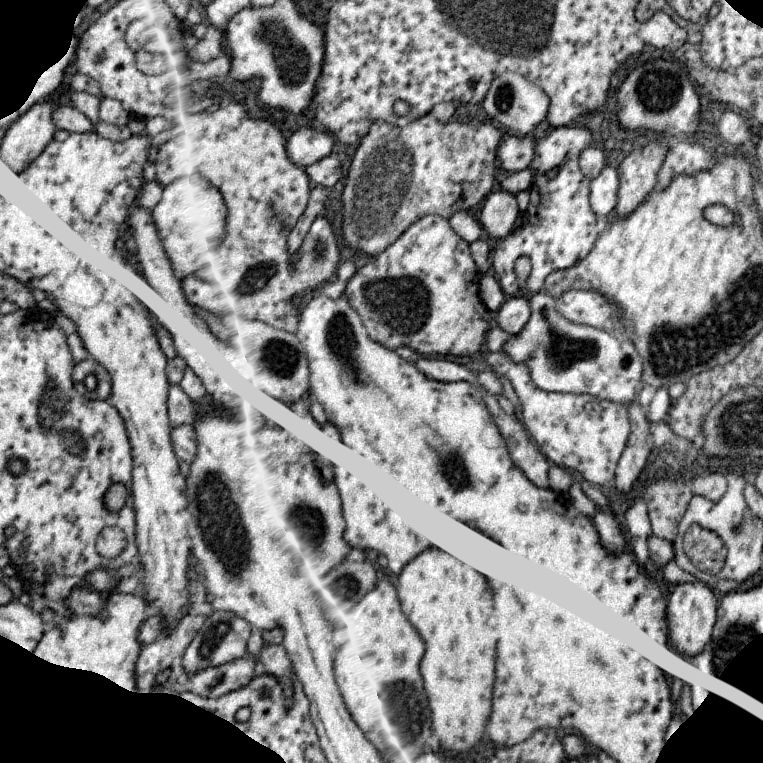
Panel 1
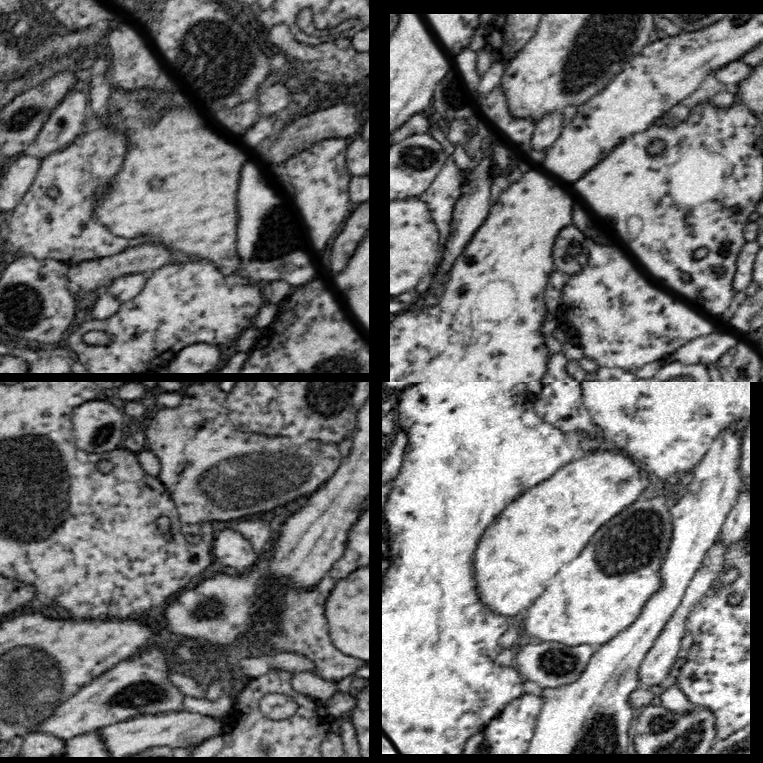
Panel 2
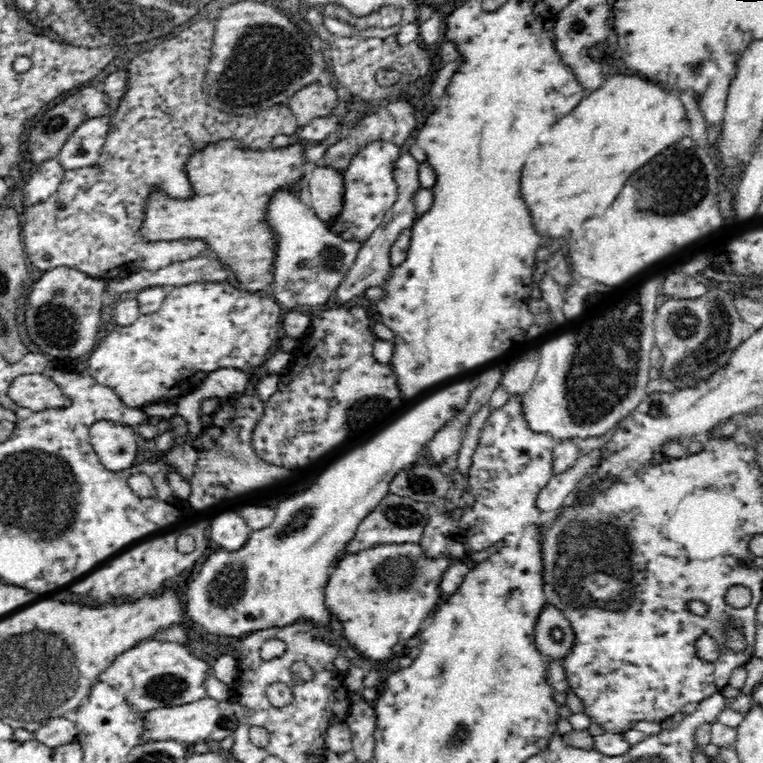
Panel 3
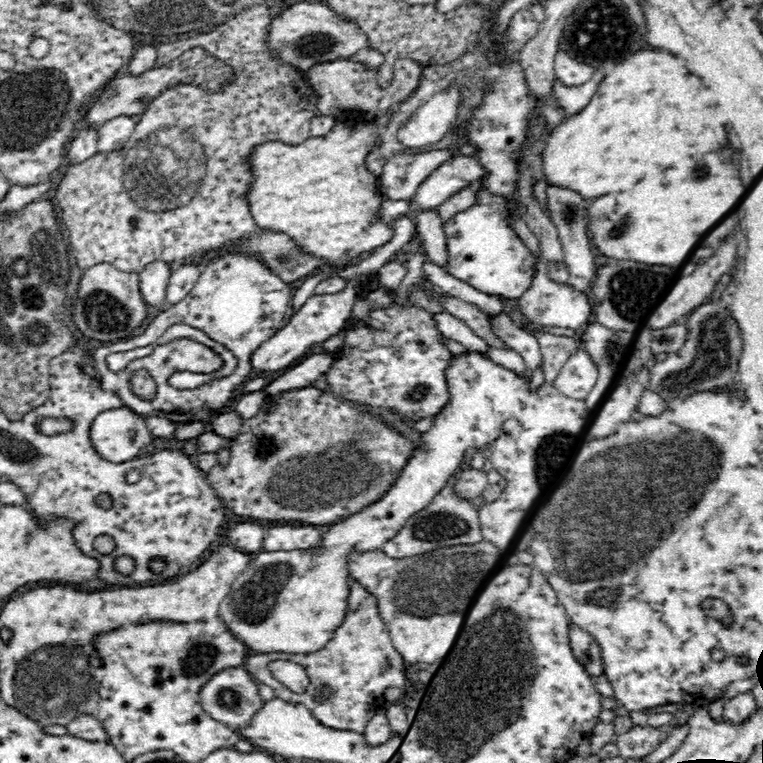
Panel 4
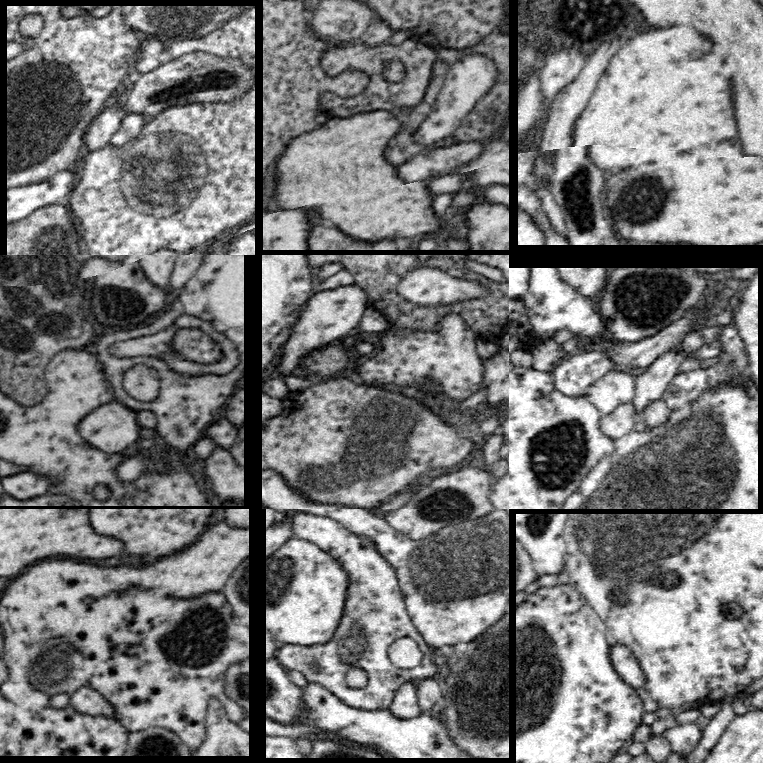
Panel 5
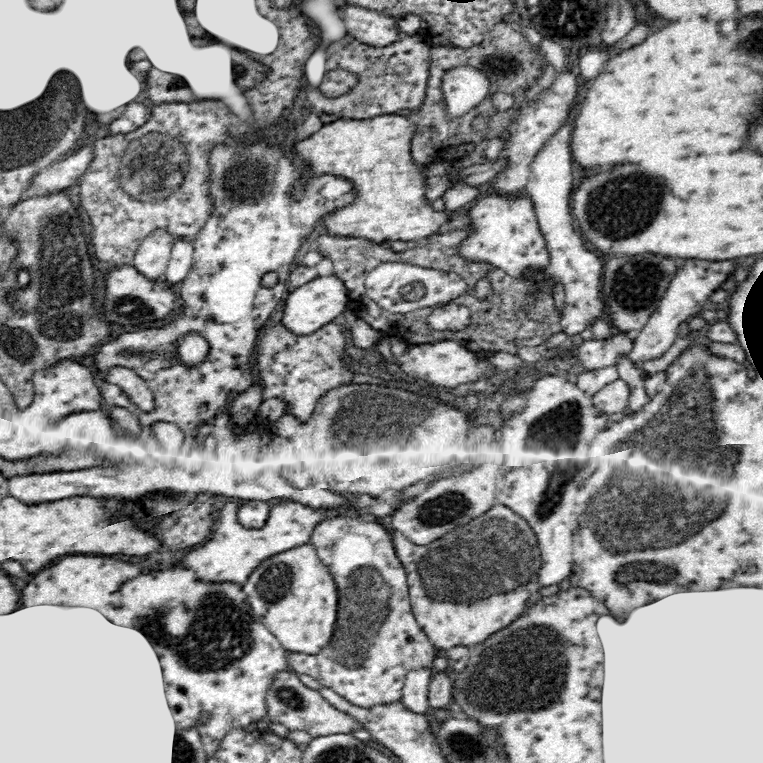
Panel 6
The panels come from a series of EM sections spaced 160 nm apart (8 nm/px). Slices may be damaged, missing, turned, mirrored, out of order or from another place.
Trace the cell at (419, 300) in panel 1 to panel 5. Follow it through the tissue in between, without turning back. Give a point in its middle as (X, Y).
(407, 358)

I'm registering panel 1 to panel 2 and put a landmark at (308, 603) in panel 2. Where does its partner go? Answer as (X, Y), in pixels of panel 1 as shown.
(234, 180)

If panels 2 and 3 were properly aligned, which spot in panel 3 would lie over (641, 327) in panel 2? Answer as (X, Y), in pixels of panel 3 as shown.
(616, 699)

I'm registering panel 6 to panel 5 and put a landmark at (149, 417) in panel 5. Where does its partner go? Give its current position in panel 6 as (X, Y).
(135, 424)

